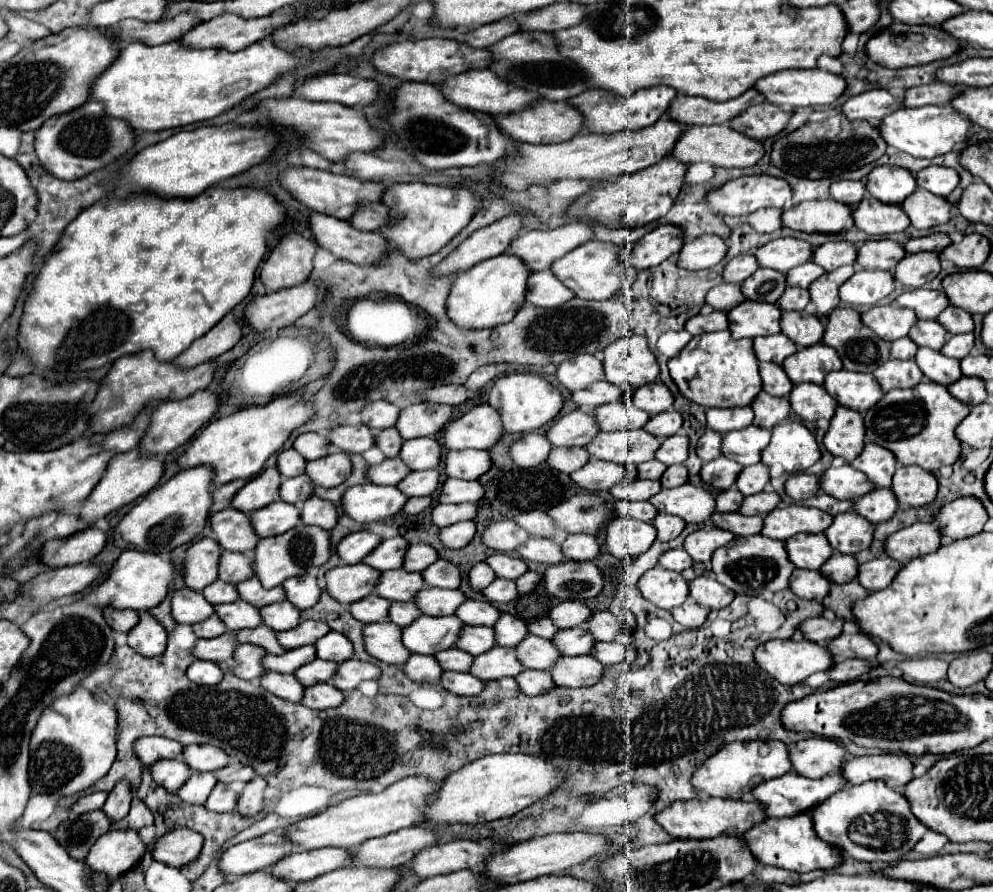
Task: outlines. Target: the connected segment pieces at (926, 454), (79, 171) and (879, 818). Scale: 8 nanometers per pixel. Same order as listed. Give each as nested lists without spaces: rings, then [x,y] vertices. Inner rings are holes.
[[[921,382],[909,390],[891,390],[865,414],[867,442],[879,444],[895,454],[899,464],[917,464],[927,470],[939,470],[961,460],[961,442],[955,436],[957,426],[969,414],[967,404],[953,398],[947,386],[937,382]]]
[[[87,102],[71,112],[49,118],[35,132],[35,150],[43,168],[61,180],[77,180],[125,156],[135,146],[135,132],[121,118],[109,118],[101,102]]]
[[[879,780],[849,786],[833,794],[833,798],[827,798],[819,806],[815,806],[811,810],[811,816],[815,832],[823,842],[863,862],[901,860],[929,830],[921,820],[913,818],[905,794],[893,790],[891,786],[885,786],[885,782]]]

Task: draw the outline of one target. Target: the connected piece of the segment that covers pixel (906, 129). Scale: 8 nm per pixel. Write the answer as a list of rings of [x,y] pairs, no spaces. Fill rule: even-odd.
[[[951,104],[947,106],[923,106],[923,108],[903,108],[889,114],[881,124],[881,136],[885,142],[901,152],[907,152],[915,158],[935,158],[943,156],[957,146],[967,144],[969,134],[975,126],[969,122],[969,118],[963,118],[963,114],[957,114]]]

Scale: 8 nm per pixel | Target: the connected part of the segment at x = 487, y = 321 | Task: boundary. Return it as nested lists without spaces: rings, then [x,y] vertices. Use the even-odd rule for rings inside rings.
[[[499,254],[469,268],[465,274],[453,280],[447,300],[449,318],[461,328],[493,328],[513,320],[519,308],[525,304],[529,266],[515,254]]]

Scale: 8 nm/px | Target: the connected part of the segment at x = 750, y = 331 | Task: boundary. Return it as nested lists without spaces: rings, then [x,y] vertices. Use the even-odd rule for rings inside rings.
[[[745,300],[727,312],[733,338],[757,338],[781,332],[781,308],[769,302]]]

